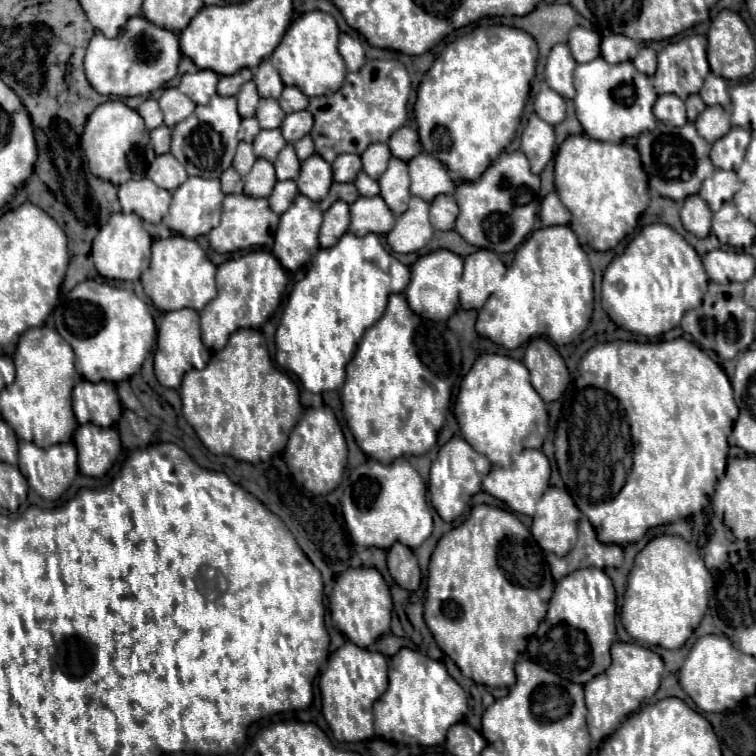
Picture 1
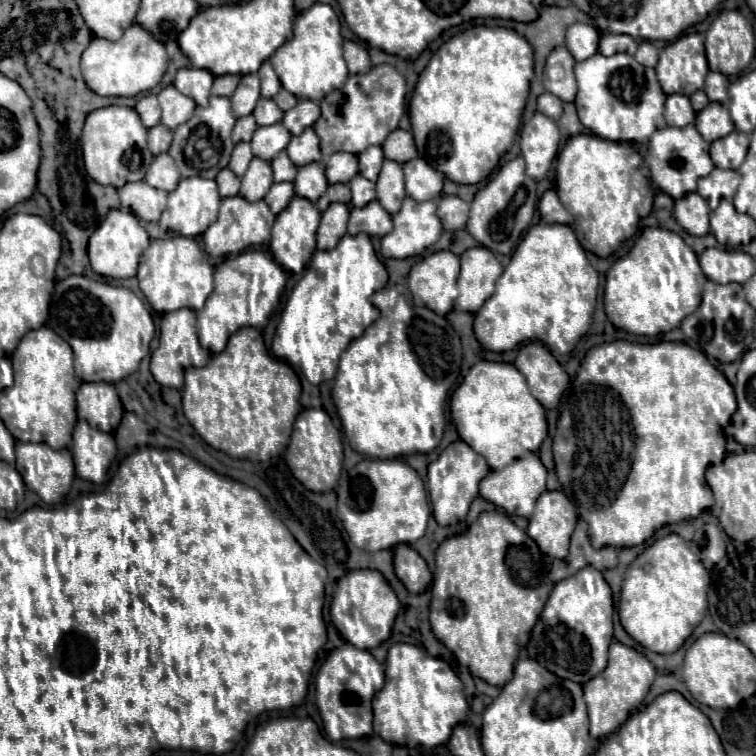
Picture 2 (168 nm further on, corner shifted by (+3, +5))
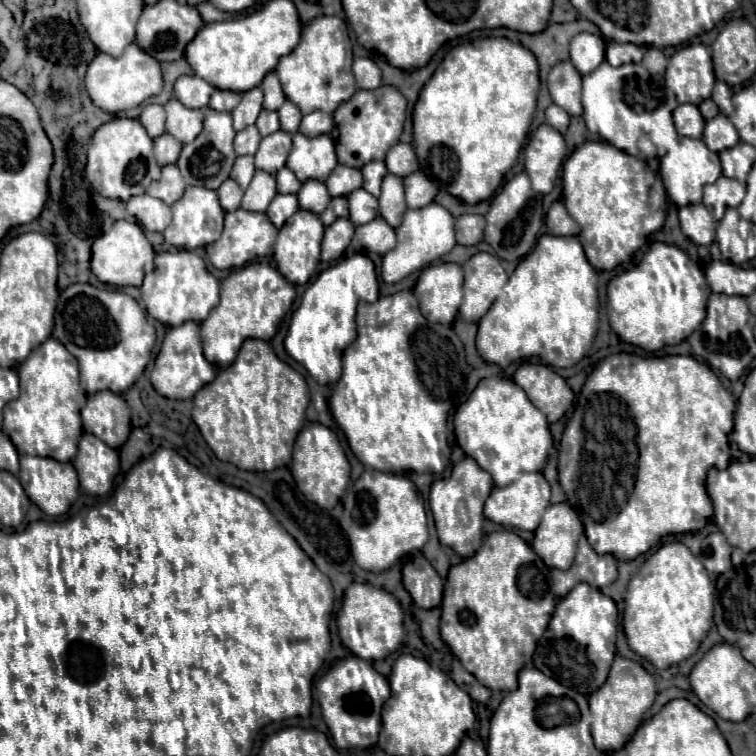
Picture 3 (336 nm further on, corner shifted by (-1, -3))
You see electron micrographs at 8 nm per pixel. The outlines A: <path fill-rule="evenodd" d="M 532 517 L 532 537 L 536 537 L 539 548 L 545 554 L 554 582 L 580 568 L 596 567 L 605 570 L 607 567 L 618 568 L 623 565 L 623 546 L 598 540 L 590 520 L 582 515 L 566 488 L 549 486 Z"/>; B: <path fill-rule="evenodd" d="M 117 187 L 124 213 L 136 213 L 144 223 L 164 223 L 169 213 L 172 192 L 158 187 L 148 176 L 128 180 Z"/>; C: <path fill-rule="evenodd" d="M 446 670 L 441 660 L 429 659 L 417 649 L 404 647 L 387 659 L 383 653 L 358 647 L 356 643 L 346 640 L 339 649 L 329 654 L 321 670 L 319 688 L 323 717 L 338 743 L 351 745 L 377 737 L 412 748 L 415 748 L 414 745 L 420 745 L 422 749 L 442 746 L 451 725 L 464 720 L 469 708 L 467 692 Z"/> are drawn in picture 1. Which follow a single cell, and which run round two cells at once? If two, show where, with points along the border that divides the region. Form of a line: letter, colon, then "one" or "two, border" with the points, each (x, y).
A: two, border (582, 515), (578, 519), (576, 527), (575, 544), (561, 556), (551, 551), (545, 554)
B: one
C: two, border (388, 659), (386, 669), (387, 687), (372, 706), (372, 725), (376, 736)

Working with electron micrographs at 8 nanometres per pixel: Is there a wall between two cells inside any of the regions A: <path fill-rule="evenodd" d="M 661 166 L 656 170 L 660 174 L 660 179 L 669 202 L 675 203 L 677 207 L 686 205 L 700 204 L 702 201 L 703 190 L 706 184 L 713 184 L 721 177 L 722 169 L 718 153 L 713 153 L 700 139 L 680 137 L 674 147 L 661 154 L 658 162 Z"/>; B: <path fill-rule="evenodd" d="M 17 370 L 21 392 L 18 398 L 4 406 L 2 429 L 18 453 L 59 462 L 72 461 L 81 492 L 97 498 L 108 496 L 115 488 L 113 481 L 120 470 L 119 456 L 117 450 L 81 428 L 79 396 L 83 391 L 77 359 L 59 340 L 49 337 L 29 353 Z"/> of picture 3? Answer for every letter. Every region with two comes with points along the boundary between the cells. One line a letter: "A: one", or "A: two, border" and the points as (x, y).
A: one
B: two, border (84, 433), (77, 440), (77, 451), (72, 461)

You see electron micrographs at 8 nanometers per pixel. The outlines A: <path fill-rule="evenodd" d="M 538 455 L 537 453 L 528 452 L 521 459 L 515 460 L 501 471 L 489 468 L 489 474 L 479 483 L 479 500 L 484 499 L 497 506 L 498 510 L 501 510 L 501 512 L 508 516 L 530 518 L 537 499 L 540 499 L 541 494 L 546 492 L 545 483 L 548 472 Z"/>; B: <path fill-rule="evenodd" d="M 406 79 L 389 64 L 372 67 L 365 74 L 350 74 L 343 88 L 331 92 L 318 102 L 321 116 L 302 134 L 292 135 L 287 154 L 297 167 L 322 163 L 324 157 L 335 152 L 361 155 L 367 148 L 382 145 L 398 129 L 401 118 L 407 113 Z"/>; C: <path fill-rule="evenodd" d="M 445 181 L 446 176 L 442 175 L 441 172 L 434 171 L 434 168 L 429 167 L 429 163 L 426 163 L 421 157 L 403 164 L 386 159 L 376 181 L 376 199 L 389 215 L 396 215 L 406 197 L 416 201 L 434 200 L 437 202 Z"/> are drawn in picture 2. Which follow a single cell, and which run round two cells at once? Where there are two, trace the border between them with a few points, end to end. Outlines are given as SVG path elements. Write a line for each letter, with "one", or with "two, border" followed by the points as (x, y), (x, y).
A: one
B: two, border (312, 127), (318, 135), (319, 149), (323, 157)
C: two, border (402, 164), (401, 171), (403, 173), (403, 185), (406, 196)

